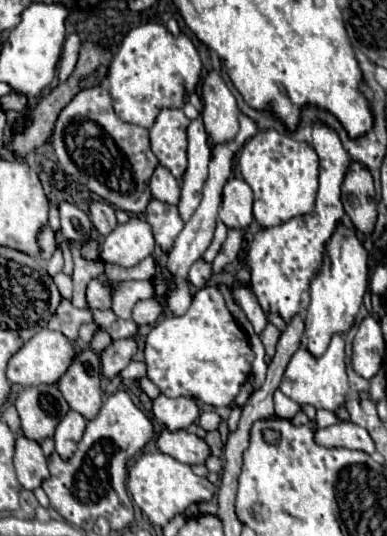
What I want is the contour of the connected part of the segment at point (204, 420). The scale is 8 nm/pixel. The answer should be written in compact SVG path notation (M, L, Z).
M205 410L205 412L201 412L201 416L199 416L199 426L201 426L203 430L207 430L207 432L217 430L219 422L221 422L221 418L219 418L219 414L213 412L213 410Z

